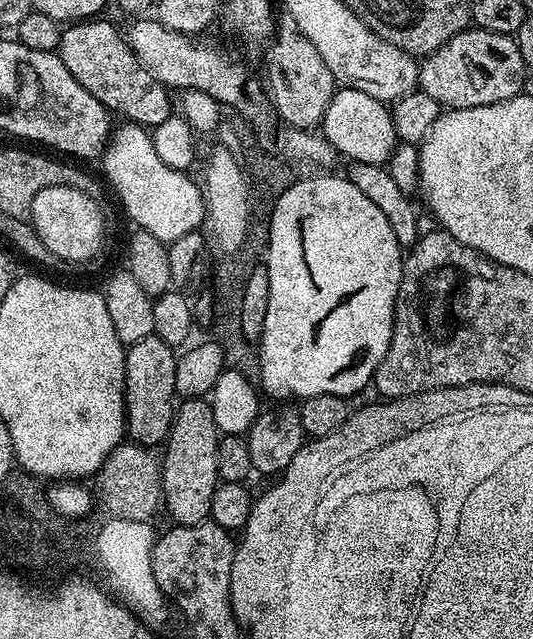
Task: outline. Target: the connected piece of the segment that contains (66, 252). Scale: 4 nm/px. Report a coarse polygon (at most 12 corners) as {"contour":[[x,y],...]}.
{"contour":[[70,186],[35,196],[34,232],[62,263],[101,250],[98,199]]}

